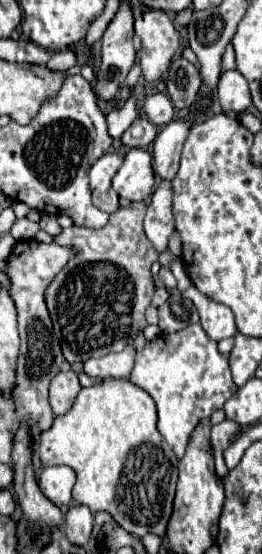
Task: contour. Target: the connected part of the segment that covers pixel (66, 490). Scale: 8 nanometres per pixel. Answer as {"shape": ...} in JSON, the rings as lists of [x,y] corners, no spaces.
{"shape":[[[67,465],[45,467],[39,475],[41,493],[57,507],[67,507],[71,503],[73,485],[75,485],[75,471]]]}

